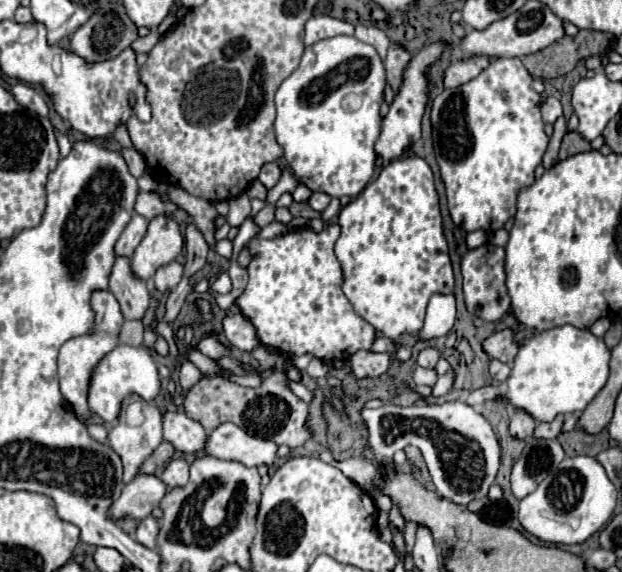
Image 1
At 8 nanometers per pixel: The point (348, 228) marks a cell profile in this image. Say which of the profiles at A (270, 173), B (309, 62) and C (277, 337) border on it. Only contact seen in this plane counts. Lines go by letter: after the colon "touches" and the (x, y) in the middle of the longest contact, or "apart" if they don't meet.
A: apart
B: touches (366, 186)
C: touches (342, 281)

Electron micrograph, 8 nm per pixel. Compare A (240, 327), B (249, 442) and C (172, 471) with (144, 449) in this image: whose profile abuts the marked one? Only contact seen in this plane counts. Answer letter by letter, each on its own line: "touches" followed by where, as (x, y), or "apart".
A: apart
B: apart
C: apart

